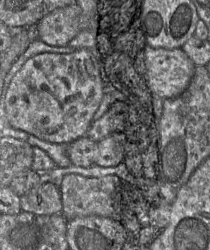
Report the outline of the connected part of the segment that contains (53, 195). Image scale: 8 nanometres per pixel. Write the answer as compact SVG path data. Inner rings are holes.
M43 180L38 187L19 197L21 211L34 215L52 215L62 212L60 190L48 180Z

